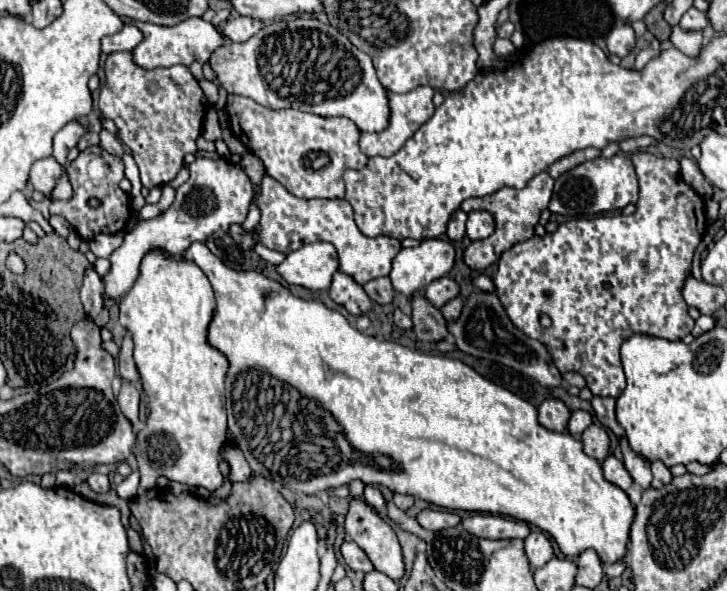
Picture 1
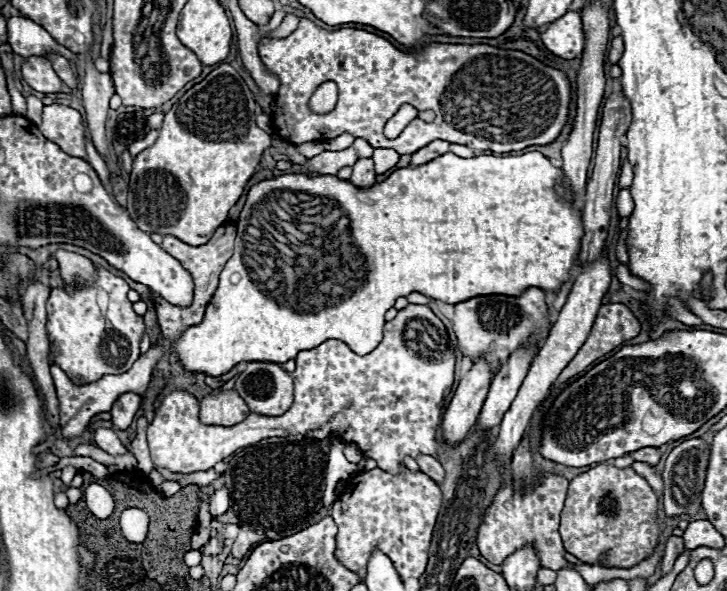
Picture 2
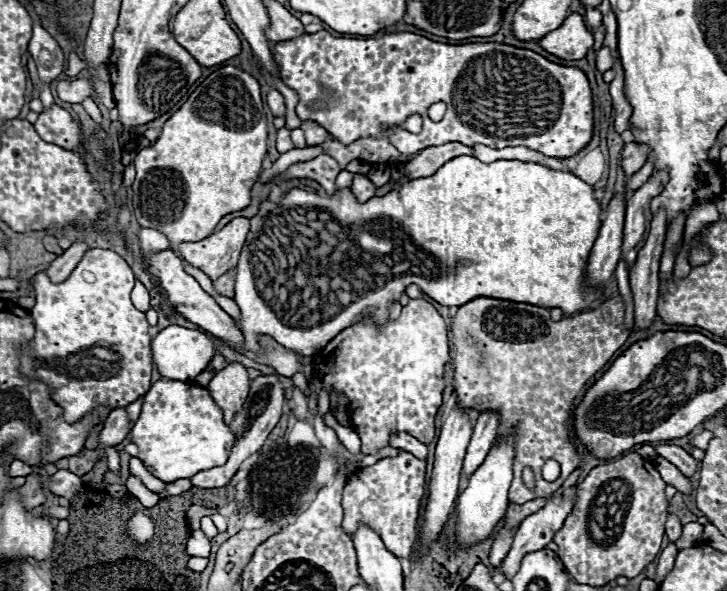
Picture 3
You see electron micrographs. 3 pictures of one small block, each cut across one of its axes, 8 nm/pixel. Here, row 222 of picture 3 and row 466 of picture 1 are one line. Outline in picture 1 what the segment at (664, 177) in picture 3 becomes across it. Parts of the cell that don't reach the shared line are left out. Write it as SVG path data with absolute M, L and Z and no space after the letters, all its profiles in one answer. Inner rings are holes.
M622 438L620 440L620 446L622 446L622 454L624 454L624 466L628 470L628 474L632 476L632 480L636 484L640 484L642 488L648 488L650 482L652 482L652 472L650 472L650 464L644 456L636 454L630 446L628 446L628 440Z

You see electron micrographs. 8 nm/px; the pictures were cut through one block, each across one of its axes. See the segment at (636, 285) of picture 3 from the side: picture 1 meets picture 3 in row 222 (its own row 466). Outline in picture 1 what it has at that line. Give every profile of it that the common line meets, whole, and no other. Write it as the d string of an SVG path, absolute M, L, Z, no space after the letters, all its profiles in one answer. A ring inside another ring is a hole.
M652 462L652 474L654 474L652 488L666 486L666 484L672 480L672 474L670 474L670 470L668 470L668 468L666 468L662 462Z

